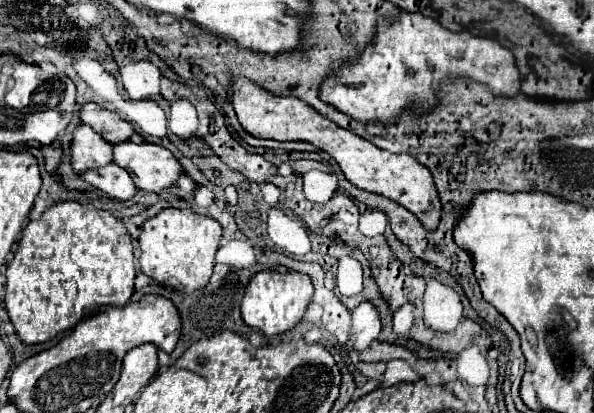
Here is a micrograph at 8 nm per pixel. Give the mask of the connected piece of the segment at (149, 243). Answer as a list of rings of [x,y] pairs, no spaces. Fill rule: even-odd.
[[[164,208],[156,216],[148,218],[140,230],[140,268],[146,276],[188,294],[208,284],[212,276],[214,254],[220,248],[222,236],[222,226],[214,218],[200,216],[192,210]]]

